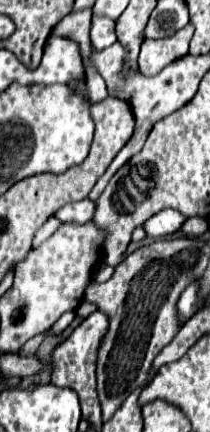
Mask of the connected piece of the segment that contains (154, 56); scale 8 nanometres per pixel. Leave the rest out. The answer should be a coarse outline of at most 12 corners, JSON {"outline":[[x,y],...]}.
{"outline":[[194,26],[170,38],[144,40],[140,72],[154,76],[188,52]]}

